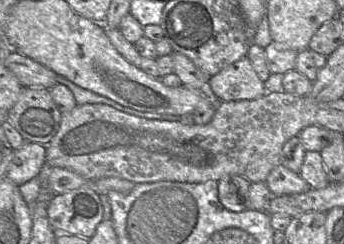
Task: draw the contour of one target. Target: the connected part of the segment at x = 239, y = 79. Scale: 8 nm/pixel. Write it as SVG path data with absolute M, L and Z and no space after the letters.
M248 56L211 76L207 88L215 99L225 102L253 100L263 97L267 92Z

